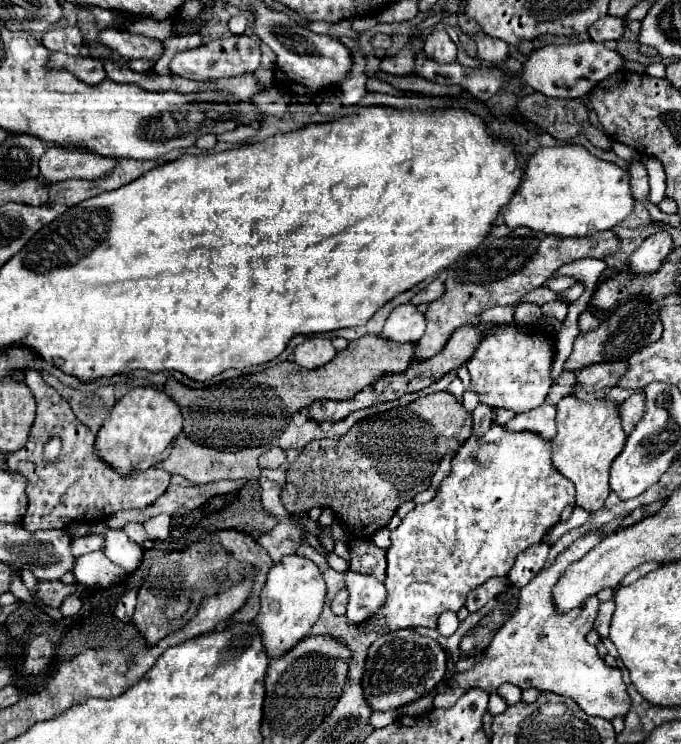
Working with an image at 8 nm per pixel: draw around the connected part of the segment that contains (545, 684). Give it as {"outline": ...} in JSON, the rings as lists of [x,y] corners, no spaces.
{"outline":[[[598,530],[588,532],[584,538],[576,540],[566,552],[562,552],[550,568],[544,568],[540,574],[536,574],[530,580],[530,584],[526,584],[520,590],[516,612],[496,632],[496,636],[492,638],[490,646],[484,652],[484,658],[478,660],[476,666],[472,666],[470,670],[458,672],[450,678],[446,690],[434,698],[436,708],[452,706],[458,700],[458,696],[470,688],[480,686],[486,692],[496,692],[500,684],[510,682],[520,690],[536,688],[536,690],[554,692],[558,696],[568,696],[584,712],[588,712],[588,716],[614,720],[616,716],[624,718],[628,714],[632,700],[626,692],[622,672],[618,668],[606,666],[596,652],[596,646],[590,646],[586,642],[586,634],[592,630],[598,612],[598,598],[592,598],[588,604],[584,604],[584,608],[576,608],[572,612],[566,612],[564,616],[560,616],[560,612],[552,608],[552,598],[550,598],[552,584],[556,584],[564,568],[580,560],[602,538],[604,534],[600,534]]]}

